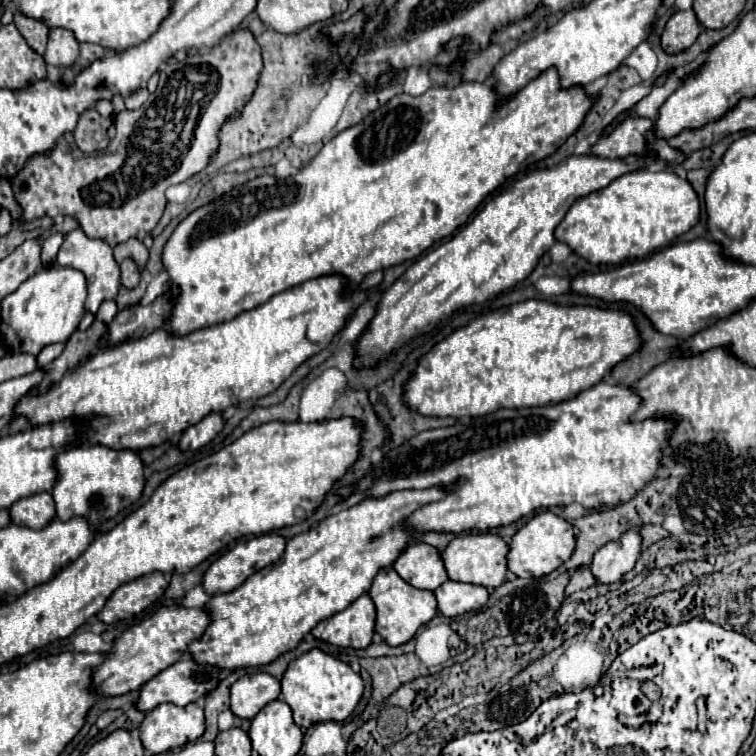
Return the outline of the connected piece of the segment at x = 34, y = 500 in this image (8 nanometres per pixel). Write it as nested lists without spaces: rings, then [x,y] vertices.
[[[40,492],[28,498],[22,498],[10,508],[10,520],[14,524],[28,526],[34,530],[44,528],[54,516],[56,516],[54,500],[48,492]]]

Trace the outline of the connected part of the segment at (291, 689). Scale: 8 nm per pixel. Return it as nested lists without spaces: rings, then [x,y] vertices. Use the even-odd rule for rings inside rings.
[[[314,648],[300,658],[294,658],[282,678],[280,698],[292,708],[294,722],[300,728],[310,728],[318,722],[344,722],[358,706],[364,692],[364,680],[348,664]]]

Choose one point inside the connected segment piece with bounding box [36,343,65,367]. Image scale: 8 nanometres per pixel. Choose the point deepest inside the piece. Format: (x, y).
(49, 353)

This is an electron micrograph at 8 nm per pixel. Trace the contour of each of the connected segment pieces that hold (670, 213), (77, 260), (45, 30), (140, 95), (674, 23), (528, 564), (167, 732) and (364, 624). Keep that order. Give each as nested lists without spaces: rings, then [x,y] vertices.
[[[636,170],[628,172],[620,178],[616,178],[610,186],[592,192],[570,206],[564,220],[556,226],[556,240],[566,244],[572,252],[588,260],[590,264],[622,264],[624,260],[634,258],[646,258],[652,252],[660,250],[662,246],[668,246],[674,238],[688,232],[700,218],[700,202],[688,180],[676,176],[670,170],[662,172],[648,172],[648,170]]]
[[[80,228],[66,234],[64,244],[58,252],[58,264],[80,270],[88,280],[88,300],[86,300],[86,312],[96,314],[98,306],[104,300],[112,300],[118,294],[120,288],[120,268],[112,256],[112,248],[102,240],[90,240]]]
[[[16,10],[16,14],[14,14],[14,24],[16,24],[16,28],[20,30],[22,38],[26,40],[26,44],[28,44],[36,54],[42,56],[42,54],[46,52],[50,28],[48,28],[44,22],[26,18],[26,16],[24,16],[22,12],[18,12],[18,10]]]
[[[144,88],[144,90],[140,90],[140,92],[136,92],[134,96],[130,96],[130,98],[126,98],[124,102],[126,102],[126,108],[128,110],[138,110],[144,102],[146,102],[146,98],[148,98],[148,90]]]
[[[694,10],[676,12],[662,32],[662,50],[666,54],[678,54],[690,48],[700,34],[700,24],[696,20]]]
[[[538,512],[534,518],[530,518],[510,540],[510,550],[508,550],[508,570],[514,572],[518,578],[540,578],[550,572],[554,572],[560,564],[564,564],[572,550],[574,550],[574,532],[572,526],[552,514],[552,512]]]
[[[160,704],[140,724],[140,740],[150,754],[164,754],[204,734],[204,710],[198,704]]]
[[[368,594],[356,598],[346,610],[322,620],[312,636],[342,648],[366,648],[374,636],[374,602]]]

